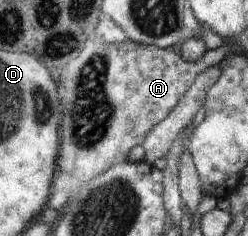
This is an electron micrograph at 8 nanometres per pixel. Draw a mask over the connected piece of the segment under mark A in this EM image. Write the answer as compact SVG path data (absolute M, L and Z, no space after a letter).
M132 41L118 45L88 43L84 53L64 67L58 87L58 93L62 93L62 153L58 153L60 169L82 181L92 181L106 169L129 161L130 149L143 145L154 127L177 107L198 75L218 65L231 52L231 46L224 43L214 50L204 51L197 61L188 63L178 50L162 49L155 45L138 45Z

